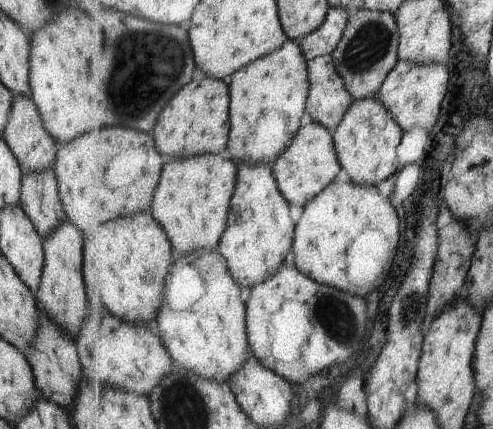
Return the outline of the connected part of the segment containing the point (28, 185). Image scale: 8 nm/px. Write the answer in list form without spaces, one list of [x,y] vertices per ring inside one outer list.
[[[54,170],[22,175],[19,205],[40,238],[49,235],[66,216],[60,204]]]

